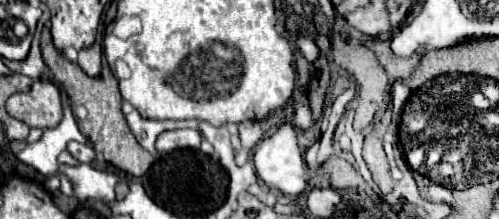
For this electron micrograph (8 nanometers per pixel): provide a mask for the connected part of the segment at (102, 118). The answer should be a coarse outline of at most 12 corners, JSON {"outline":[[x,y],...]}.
{"outline":[[42,33],[54,79],[88,117],[80,131],[108,163],[136,177],[154,163],[122,115],[118,79],[66,61]]}

